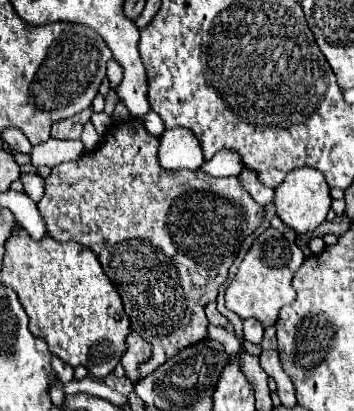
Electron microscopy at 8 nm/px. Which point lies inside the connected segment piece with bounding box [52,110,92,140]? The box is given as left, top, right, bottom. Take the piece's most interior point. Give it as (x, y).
(69, 129)

